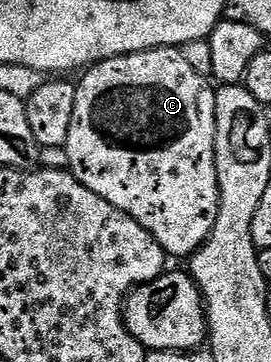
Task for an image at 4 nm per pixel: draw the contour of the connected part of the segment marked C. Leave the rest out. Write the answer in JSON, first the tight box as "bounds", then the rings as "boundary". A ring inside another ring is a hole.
{"bounds":[65,47,219,260],"boundary":[[[158,47],[148,51],[138,51],[128,55],[115,55],[104,63],[94,64],[82,72],[83,80],[78,80],[75,92],[77,105],[73,105],[73,125],[69,125],[69,141],[65,148],[66,166],[71,174],[85,185],[85,189],[93,189],[97,197],[105,197],[109,205],[117,205],[126,215],[132,215],[150,235],[158,241],[161,249],[168,256],[186,260],[203,246],[213,233],[213,225],[217,225],[217,209],[219,208],[219,186],[217,185],[217,161],[215,160],[215,92],[211,79],[201,77],[185,62],[182,50],[178,47]]]}

